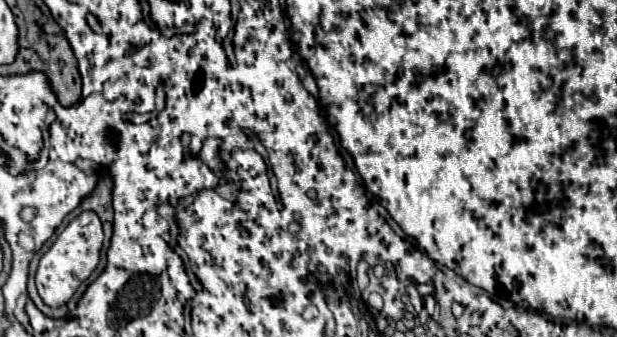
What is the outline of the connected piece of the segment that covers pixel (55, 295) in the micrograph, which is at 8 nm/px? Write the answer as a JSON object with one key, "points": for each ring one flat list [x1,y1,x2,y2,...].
{"points":[[84,211,74,221,68,223,68,227,58,235,54,245,40,259,35,283,42,301,48,307,66,305,80,287,80,283,86,281,92,275,92,271,98,267,100,249,102,249,102,223,98,215,94,215,94,211]]}

